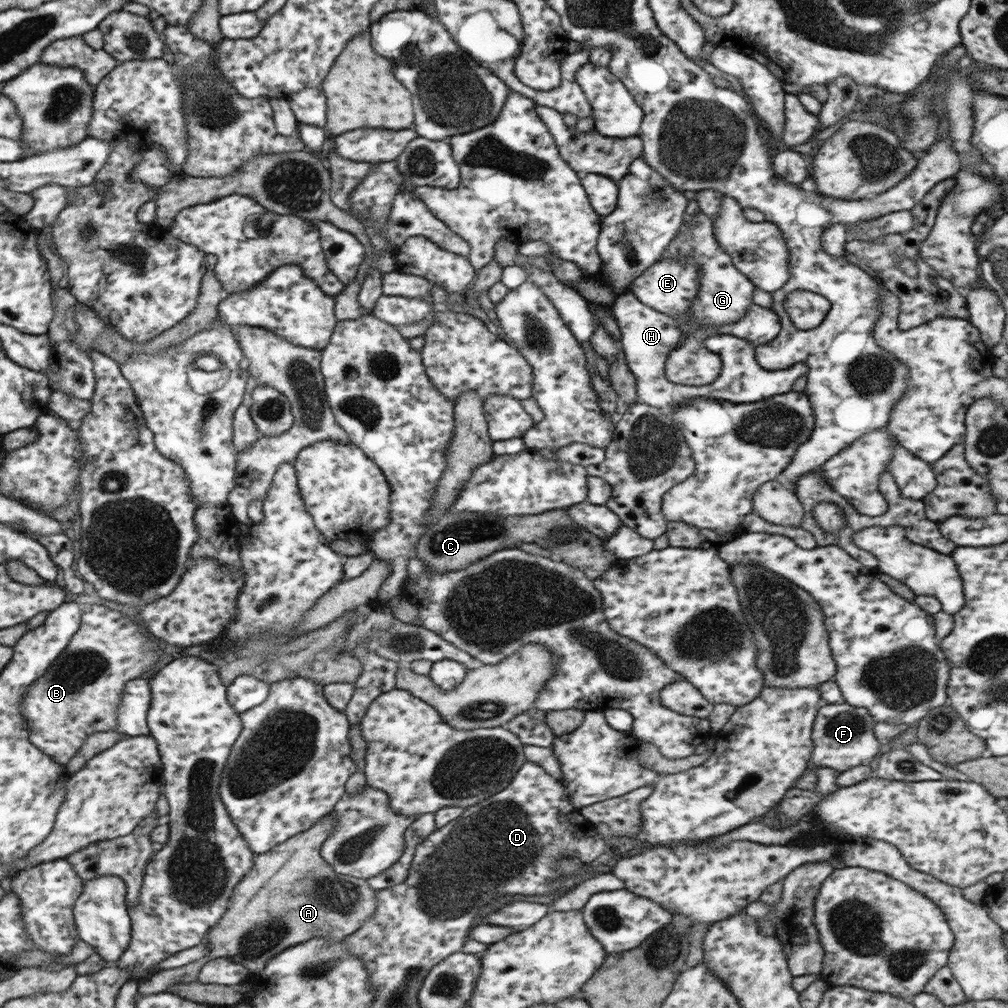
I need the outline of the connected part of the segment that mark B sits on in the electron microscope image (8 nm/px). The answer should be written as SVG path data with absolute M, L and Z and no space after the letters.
M103 605L86 607L85 616L81 616L81 632L73 636L73 644L61 651L35 683L27 686L20 700L19 713L24 718L28 740L59 765L74 756L88 734L114 730L123 685L153 670L162 652L147 631L139 634L131 618L105 610Z

